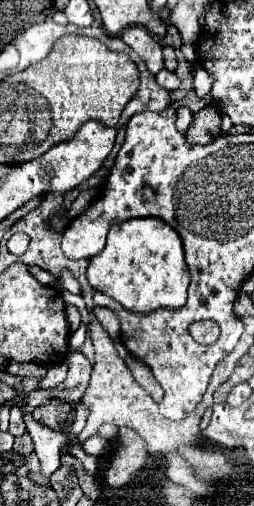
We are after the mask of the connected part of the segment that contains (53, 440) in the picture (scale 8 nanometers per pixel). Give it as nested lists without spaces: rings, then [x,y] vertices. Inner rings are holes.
[[[24,413],[24,421],[28,427],[28,433],[34,441],[34,451],[40,459],[42,475],[50,479],[50,475],[60,467],[60,455],[66,445],[70,445],[70,439],[74,437],[74,429],[68,431],[54,431],[50,427],[42,427],[32,419],[30,413]]]

